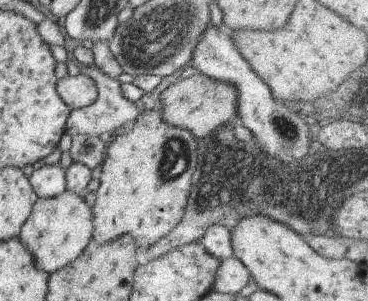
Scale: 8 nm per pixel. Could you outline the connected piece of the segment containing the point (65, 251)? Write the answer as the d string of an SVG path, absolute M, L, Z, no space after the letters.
M66 189L52 198L36 198L29 217L20 227L18 238L31 252L36 266L49 275L71 263L83 251L91 231L92 213L83 196Z

